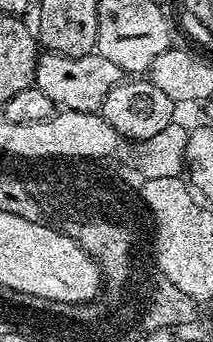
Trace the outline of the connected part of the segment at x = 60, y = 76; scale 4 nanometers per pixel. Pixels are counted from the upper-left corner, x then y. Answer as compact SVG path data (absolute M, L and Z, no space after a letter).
M44 50L35 66L33 85L41 89L41 93L45 93L45 97L49 97L49 101L53 101L56 108L89 113L98 112L103 106L105 97L109 97L109 91L118 83L124 82L124 79L124 71L113 65L109 57L101 57L98 53L69 57L59 55L56 51Z

